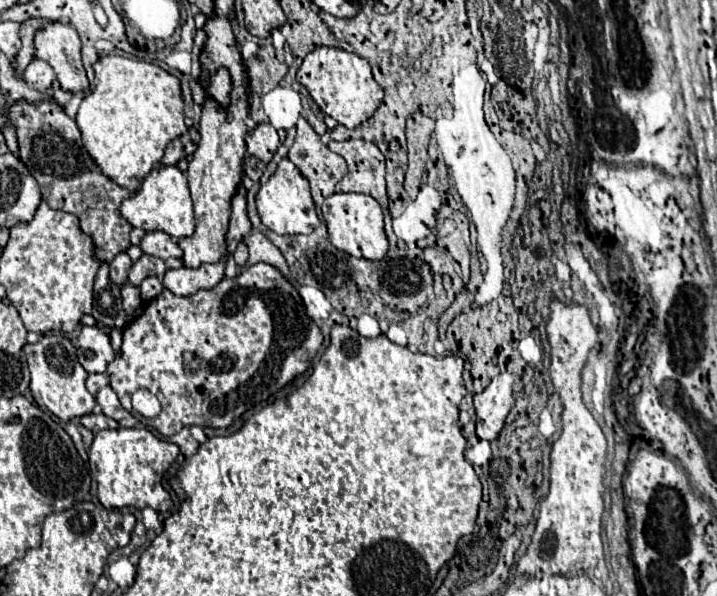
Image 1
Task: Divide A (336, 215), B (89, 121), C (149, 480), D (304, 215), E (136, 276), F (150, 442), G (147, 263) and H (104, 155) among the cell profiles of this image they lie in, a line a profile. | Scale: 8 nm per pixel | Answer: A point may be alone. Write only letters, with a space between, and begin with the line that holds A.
A
B H
C F
D
E G

